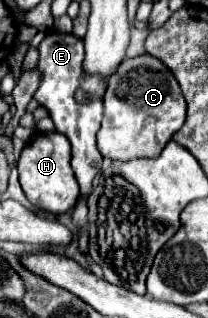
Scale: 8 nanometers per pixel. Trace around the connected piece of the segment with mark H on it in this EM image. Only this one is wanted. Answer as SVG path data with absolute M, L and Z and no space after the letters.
M38 131L20 153L18 173L24 195L32 205L42 209L44 213L50 215L68 213L72 211L72 205L76 205L80 189L74 171L70 167L70 143L66 135L60 135L56 131L46 131L46 133Z

